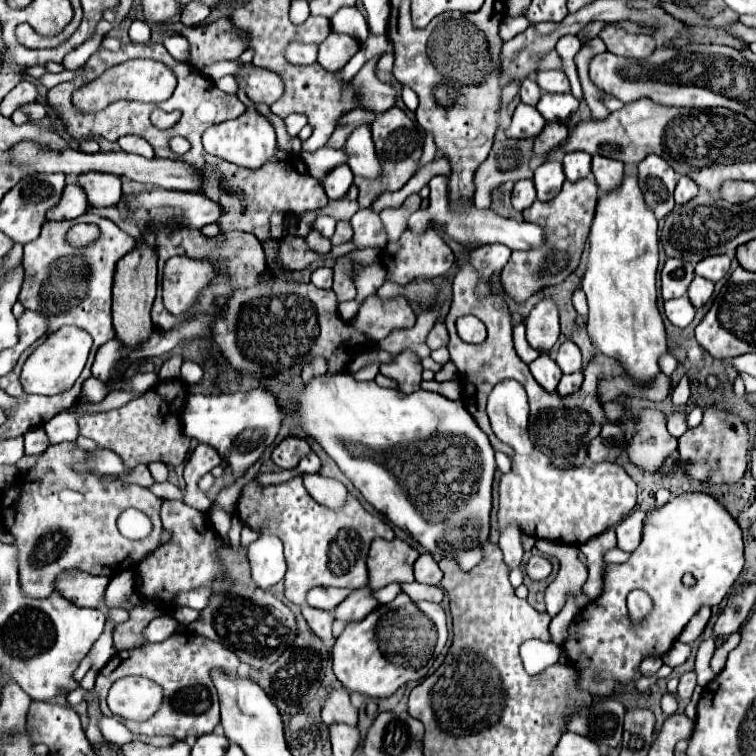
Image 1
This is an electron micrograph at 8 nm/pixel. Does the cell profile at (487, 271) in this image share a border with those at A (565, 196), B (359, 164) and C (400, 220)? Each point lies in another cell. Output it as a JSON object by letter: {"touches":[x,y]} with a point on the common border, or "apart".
{"A":{"touches":[507,262]},"B":"apart","C":"apart"}

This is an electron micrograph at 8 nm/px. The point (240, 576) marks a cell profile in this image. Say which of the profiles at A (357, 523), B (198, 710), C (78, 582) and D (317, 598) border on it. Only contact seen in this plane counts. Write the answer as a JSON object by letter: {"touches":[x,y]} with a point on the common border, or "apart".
{"A":{"touches":[252,529]},"B":{"touches":[217,643]},"C":"apart","D":"apart"}

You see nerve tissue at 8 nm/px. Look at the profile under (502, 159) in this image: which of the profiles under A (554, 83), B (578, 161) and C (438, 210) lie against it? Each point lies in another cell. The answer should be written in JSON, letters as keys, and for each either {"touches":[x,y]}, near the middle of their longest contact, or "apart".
{"A":"apart","B":"apart","C":{"touches":[479,208]}}

